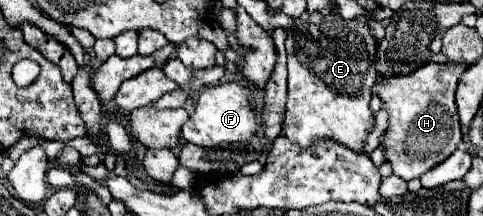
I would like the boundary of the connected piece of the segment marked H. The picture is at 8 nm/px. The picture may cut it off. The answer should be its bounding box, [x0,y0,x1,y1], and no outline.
[371,61,465,181]

